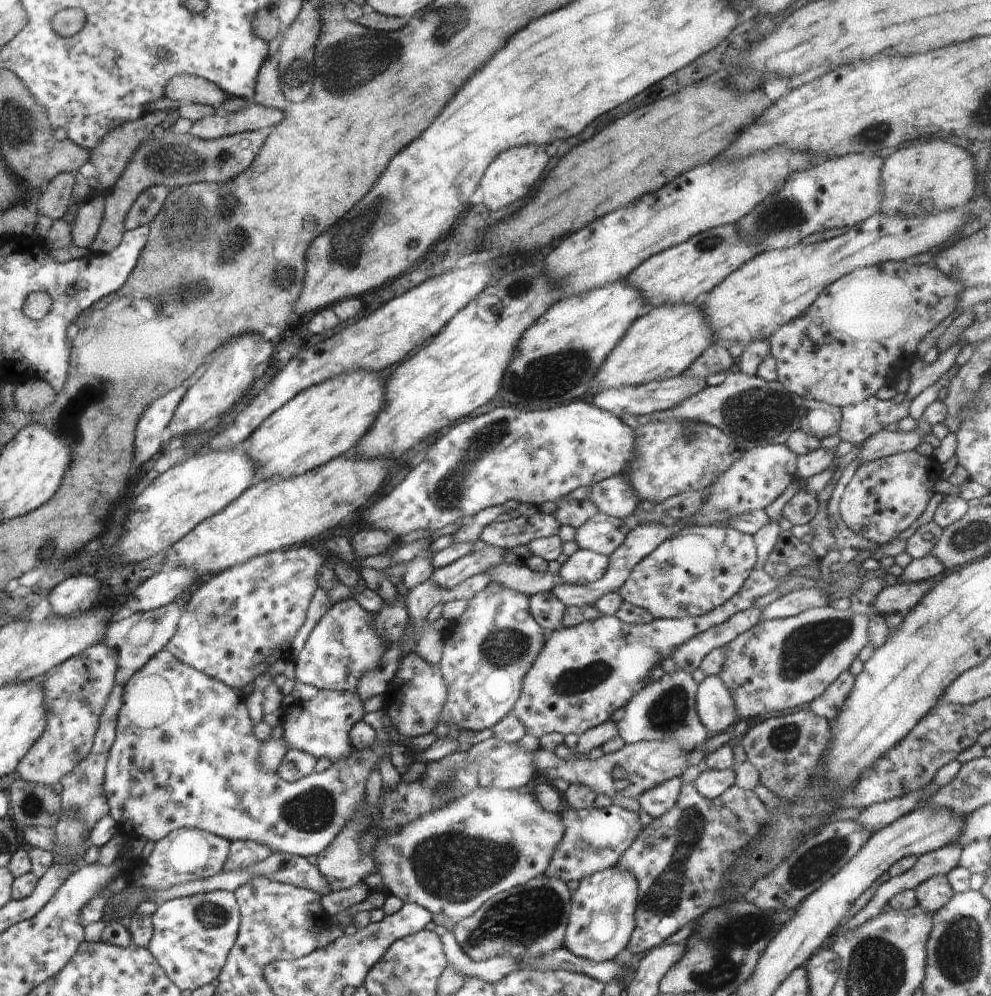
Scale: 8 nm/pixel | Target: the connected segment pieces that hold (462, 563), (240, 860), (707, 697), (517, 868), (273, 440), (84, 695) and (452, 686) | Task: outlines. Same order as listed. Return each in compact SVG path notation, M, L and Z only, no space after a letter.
M487 546L482 551L464 555L456 562L434 570L429 581L437 587L451 589L471 576L490 571L491 567L503 562L503 556L507 552L498 547Z
M232 841L229 844L229 855L224 863L224 872L241 871L257 862L263 861L272 854L264 844L254 841Z
M707 675L697 686L695 697L700 722L709 735L717 735L734 728L738 719L734 701L718 675Z
M478 787L445 809L430 811L378 841L374 848L377 872L382 875L387 894L400 898L404 903L420 905L435 917L446 916L458 922L474 914L495 894L525 885L544 874L555 846L564 836L565 827L560 814L544 810L530 793Z
M356 371L344 373L314 385L298 393L281 409L270 414L262 424L254 430L243 446L246 456L255 464L255 472L261 480L289 479L302 476L305 472L317 469L337 456L346 454L347 450L356 447L359 440L373 425L385 400L385 383L378 372Z
M102 642L94 643L81 653L52 669L42 678L45 695L45 732L33 748L21 758L18 776L24 782L48 785L60 782L63 776L72 773L80 761L89 756L101 712L115 687L116 653Z
M486 588L477 592L470 600L465 613L457 618L458 626L446 627L444 632L446 644L443 644L439 667L448 689L448 696L442 709L441 722L434 730L439 738L448 736L450 726L460 731L491 729L499 720L510 714L520 696L522 679L545 643L543 628L532 618L529 611L529 597L525 594L510 589L493 593Z

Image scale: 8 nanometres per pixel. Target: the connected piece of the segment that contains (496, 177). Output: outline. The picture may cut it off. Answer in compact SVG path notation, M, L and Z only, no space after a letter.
M526 144L526 146L510 148L506 152L502 152L494 162L490 162L490 166L486 168L486 174L482 176L480 188L484 190L484 204L490 210L498 210L498 208L504 208L512 202L524 198L528 194L528 190L536 184L536 180L540 178L540 174L544 172L548 162L550 162L550 158L544 152L544 148L534 146L534 144Z

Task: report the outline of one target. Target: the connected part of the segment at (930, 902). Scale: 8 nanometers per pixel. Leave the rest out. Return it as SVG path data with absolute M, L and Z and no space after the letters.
M936 875L920 883L915 889L920 908L934 914L944 906L955 893L947 875Z

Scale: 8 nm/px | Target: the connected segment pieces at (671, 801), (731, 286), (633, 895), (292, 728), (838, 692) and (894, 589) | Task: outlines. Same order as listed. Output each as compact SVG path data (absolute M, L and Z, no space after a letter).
M681 777L671 778L643 792L637 801L646 814L650 814L654 819L661 817L676 804L681 791L681 784Z
M963 208L925 217L900 214L889 217L878 212L835 238L758 253L698 302L713 333L712 343L726 347L738 343L745 347L751 342L769 339L782 325L801 317L818 294L841 276L857 268L884 261L906 262L930 249L938 250L940 243L951 243L954 232L964 221Z
M616 867L597 872L592 876L583 878L579 882L576 892L571 894L571 911L565 930L563 948L572 951L576 956L591 961L611 961L619 952L627 948L630 937L634 932L635 910L638 902L638 881L633 875L621 871Z
M321 689L310 700L296 700L288 708L283 720L285 727L284 738L290 749L298 749L299 751L310 753L316 760L326 757L331 764L339 763L341 760L347 759L354 752L349 733L357 722L363 721L365 714L363 702L357 692L338 692Z
M845 670L820 697L810 703L811 710L829 721L835 720L845 707L844 703L850 694L854 681L855 676L852 676L849 670Z
M942 575L917 583L901 582L894 586L885 586L876 597L873 607L882 615L900 613L907 615L920 601L923 600L936 580Z

